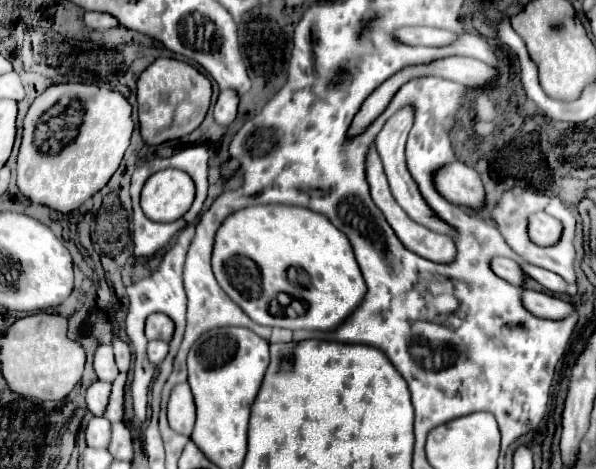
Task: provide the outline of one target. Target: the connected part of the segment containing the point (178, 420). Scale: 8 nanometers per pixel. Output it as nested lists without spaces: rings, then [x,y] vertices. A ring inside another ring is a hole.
[[[178,384],[172,390],[170,402],[168,402],[168,422],[170,428],[178,434],[190,436],[194,430],[194,418],[196,418],[196,406],[194,396],[188,384]]]

